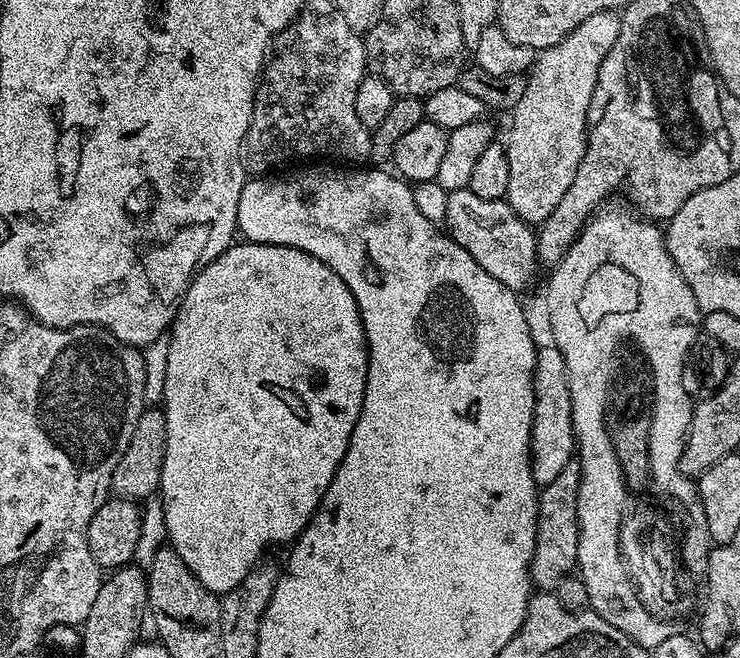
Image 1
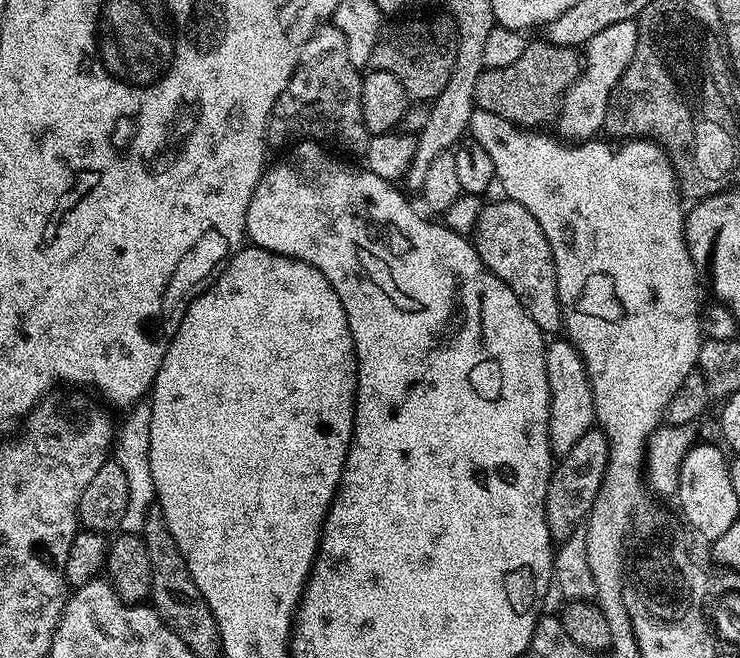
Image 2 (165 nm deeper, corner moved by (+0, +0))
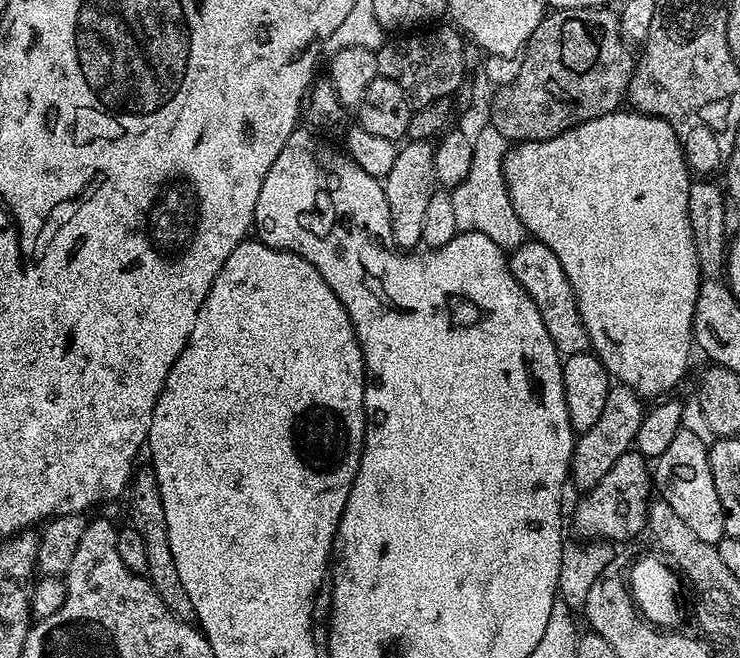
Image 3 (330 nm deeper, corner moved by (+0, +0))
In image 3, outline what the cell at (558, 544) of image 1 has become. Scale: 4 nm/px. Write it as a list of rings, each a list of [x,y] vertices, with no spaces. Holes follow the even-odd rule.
[[[623,386],[609,387],[606,394],[606,403],[598,422],[590,426],[590,430],[579,433],[576,436],[576,445],[572,451],[572,463],[570,465],[571,487],[579,490],[591,489],[600,481],[600,476],[606,475],[610,466],[622,458],[633,447],[638,426],[642,426],[646,404],[641,397],[637,396],[633,388]]]

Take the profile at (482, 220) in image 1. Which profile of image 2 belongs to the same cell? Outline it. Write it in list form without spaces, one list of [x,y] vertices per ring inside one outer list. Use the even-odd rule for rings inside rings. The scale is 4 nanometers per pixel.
[[[500,198],[497,204],[485,203],[481,207],[480,217],[474,229],[474,243],[484,265],[495,276],[502,278],[502,282],[506,282],[510,290],[514,290],[518,302],[522,302],[530,318],[534,318],[534,326],[538,326],[545,334],[559,333],[564,326],[564,315],[558,298],[558,278],[554,266],[554,254],[550,250],[550,242],[546,242],[546,234],[542,234],[542,226],[538,226],[538,218],[534,218],[534,214],[526,210],[526,206],[507,198]]]

